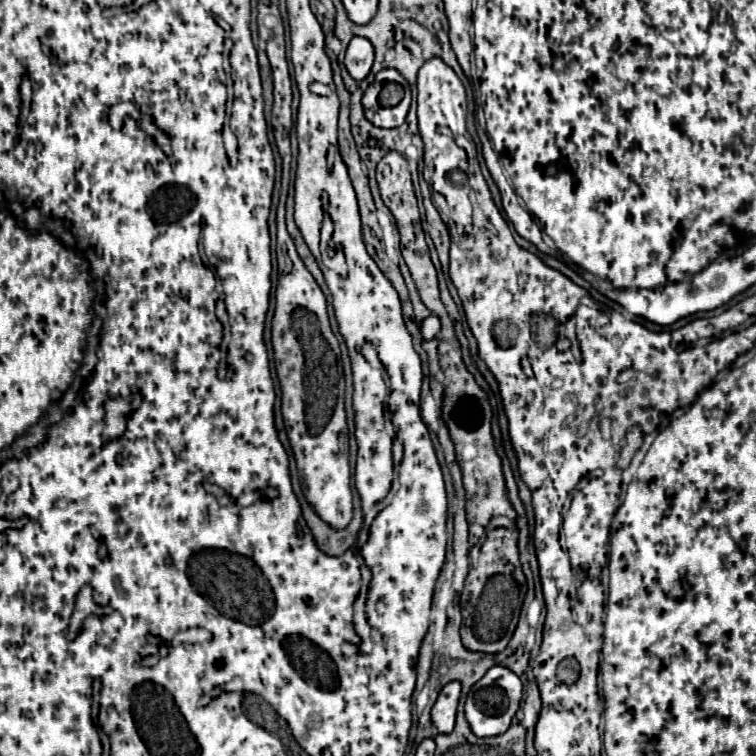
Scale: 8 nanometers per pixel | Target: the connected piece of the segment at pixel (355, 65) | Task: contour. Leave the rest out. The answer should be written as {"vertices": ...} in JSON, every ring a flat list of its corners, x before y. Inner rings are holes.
{"vertices":[[355,36,349,42,345,66,355,80,367,78,367,74,371,72,371,66,373,66,373,46,371,46,371,42,367,42,367,38]]}

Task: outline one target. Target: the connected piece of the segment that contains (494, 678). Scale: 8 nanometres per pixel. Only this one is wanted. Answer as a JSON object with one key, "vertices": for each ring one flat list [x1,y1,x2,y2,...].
{"vertices":[[493,666,477,684,473,684,465,702,465,716,473,734,479,738,503,734,509,728,511,718,515,716,519,708,521,692,523,692,523,684,517,674,513,674,509,668]]}

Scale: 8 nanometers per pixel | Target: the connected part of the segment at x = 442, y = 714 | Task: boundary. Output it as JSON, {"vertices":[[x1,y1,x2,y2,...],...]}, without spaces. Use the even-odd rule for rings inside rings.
{"vertices":[[457,680,449,682,441,690,441,694,439,694,439,698,431,710,431,722,443,734,449,734,455,726,455,712,457,712,459,696,461,696,461,684]]}

